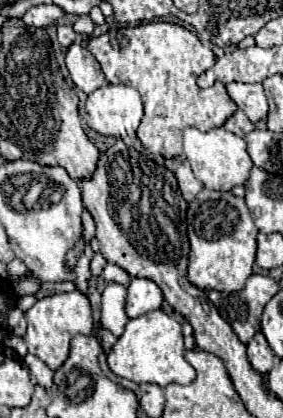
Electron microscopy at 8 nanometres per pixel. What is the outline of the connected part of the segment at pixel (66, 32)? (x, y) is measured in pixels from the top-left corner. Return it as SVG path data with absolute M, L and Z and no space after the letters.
M57 25L57 37L59 37L59 43L61 43L63 47L69 47L69 45L75 41L77 33L73 31L71 25Z

